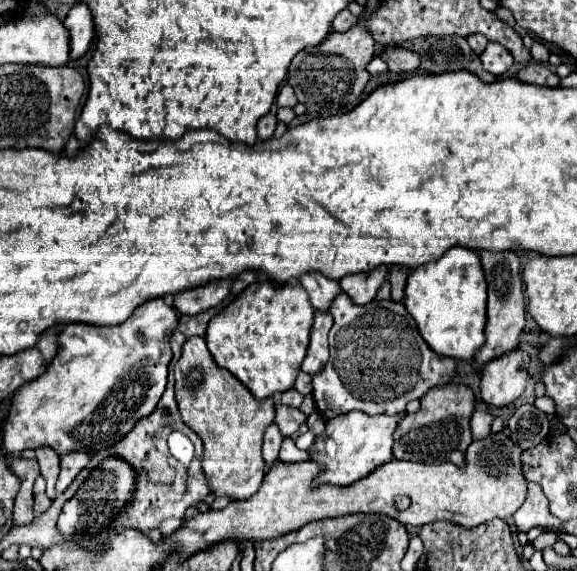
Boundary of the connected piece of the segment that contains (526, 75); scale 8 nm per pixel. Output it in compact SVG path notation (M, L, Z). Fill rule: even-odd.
M529 61L529 63L517 73L517 79L523 81L523 83L559 87L559 77L549 69L549 65L539 63L539 61Z

